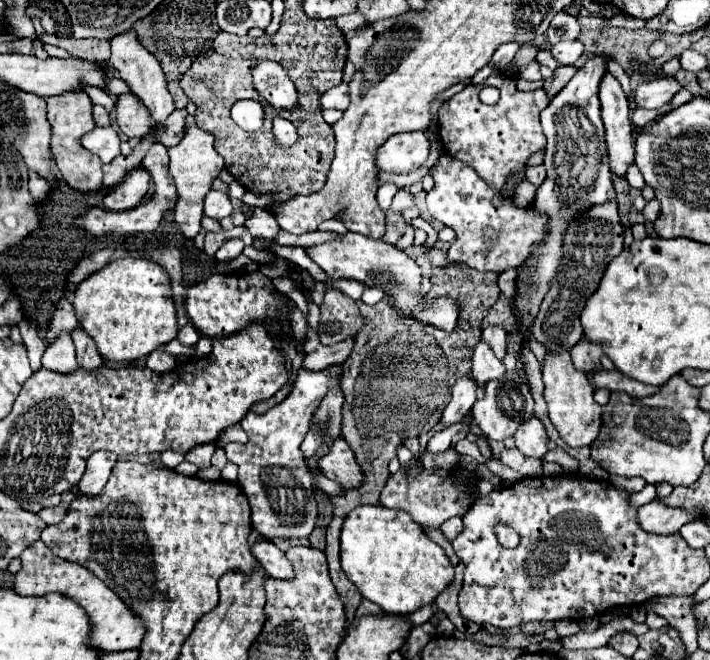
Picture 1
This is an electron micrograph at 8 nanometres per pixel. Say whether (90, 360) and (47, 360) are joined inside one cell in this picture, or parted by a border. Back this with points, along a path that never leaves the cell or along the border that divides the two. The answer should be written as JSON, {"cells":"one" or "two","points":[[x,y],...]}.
{"cells":"two","points":[[71,333],[71,337],[76,349],[77,363],[79,367]]}

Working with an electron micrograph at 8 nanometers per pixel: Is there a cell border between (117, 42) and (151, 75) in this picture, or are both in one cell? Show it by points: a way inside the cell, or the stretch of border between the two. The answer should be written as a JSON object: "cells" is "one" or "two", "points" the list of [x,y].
{"cells":"one","points":[[138,53]]}

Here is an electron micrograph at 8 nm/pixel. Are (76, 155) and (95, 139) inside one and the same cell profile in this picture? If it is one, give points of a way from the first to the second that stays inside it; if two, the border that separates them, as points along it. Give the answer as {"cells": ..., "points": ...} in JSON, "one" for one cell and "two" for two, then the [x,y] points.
{"cells":"two","points":[[95,127],[82,136],[81,143],[86,150],[99,156],[103,164]]}

